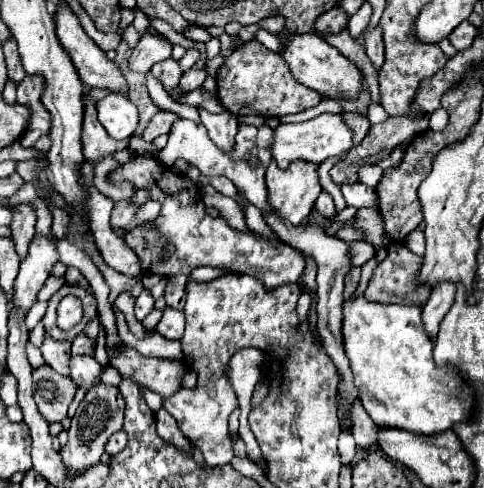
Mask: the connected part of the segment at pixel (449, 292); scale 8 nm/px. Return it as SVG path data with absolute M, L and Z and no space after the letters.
M440 285L440 289L432 291L428 303L422 309L422 321L424 321L426 333L432 341L436 341L438 327L454 303L454 293L456 293L454 285Z

